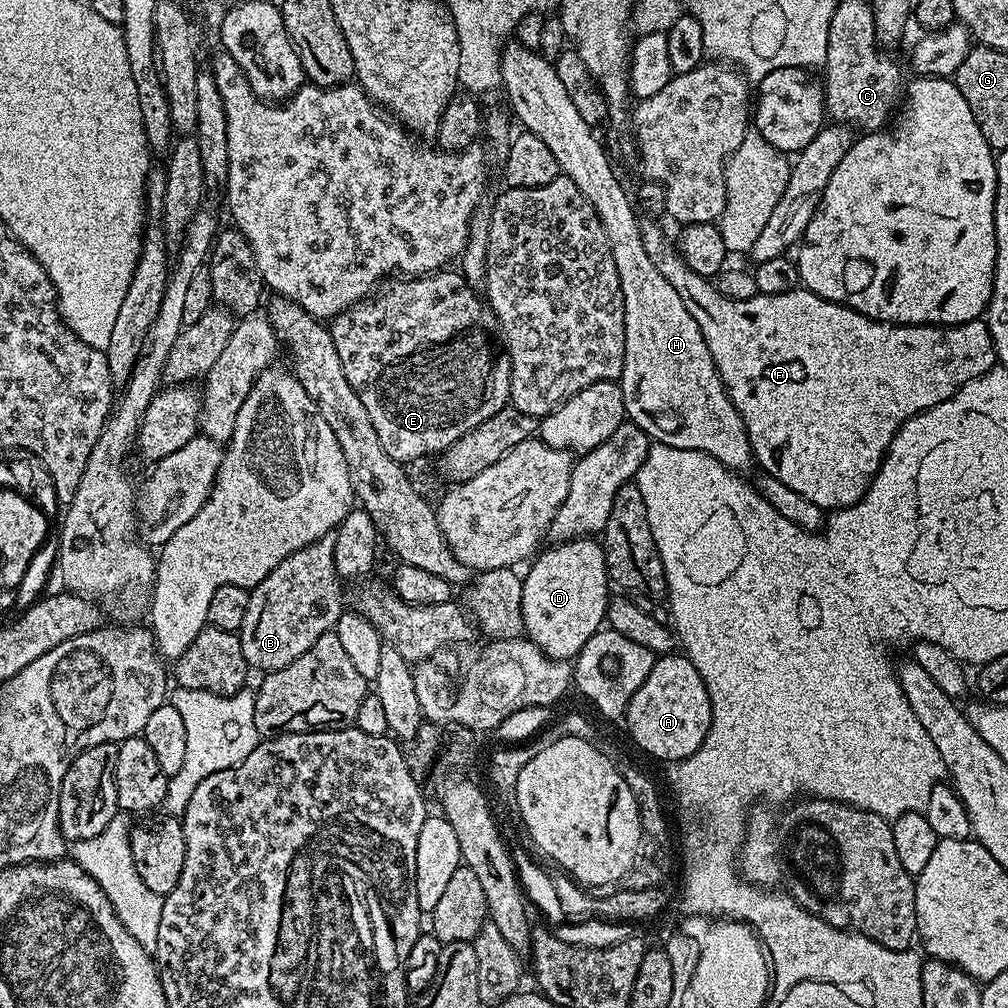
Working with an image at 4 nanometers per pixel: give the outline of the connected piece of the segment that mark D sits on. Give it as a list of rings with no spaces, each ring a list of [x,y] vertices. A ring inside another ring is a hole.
[[[581,538],[566,540],[548,547],[552,548],[546,549],[544,553],[541,551],[528,564],[528,572],[522,578],[524,636],[532,640],[545,656],[572,662],[582,650],[582,646],[586,646],[586,642],[590,642],[592,635],[600,631],[608,615],[610,577],[608,568],[604,565],[604,546],[599,539]]]

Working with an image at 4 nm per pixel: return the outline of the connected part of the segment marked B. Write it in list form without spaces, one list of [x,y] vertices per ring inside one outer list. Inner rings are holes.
[[[329,534],[290,554],[249,591],[250,606],[246,606],[246,618],[242,618],[238,633],[249,669],[261,668],[264,674],[282,670],[306,654],[322,634],[335,629],[342,611],[342,580],[334,566],[334,540],[335,535]]]

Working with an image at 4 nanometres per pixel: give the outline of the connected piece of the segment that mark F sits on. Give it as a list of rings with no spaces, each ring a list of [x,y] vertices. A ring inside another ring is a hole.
[[[663,261],[662,267],[664,274],[667,276],[668,281],[674,286],[674,290],[678,290],[678,298],[682,298],[682,303],[685,304],[686,310],[690,310],[690,318],[694,318],[694,322],[698,322],[698,326],[702,330],[702,338],[706,338],[706,346],[710,348],[710,354],[714,358],[716,363],[716,369],[720,371],[720,377],[724,383],[724,388],[728,392],[730,402],[738,410],[738,414],[742,418],[742,422],[746,426],[746,434],[748,435],[748,441],[752,447],[752,454],[755,463],[761,464],[764,467],[763,471],[769,476],[778,478],[778,482],[786,482],[786,486],[790,486],[790,490],[796,491],[798,494],[802,494],[802,498],[810,498],[810,502],[814,502],[814,506],[825,510],[835,510],[838,508],[848,508],[852,504],[856,504],[864,496],[864,492],[868,489],[868,484],[872,481],[873,476],[876,475],[876,471],[880,469],[880,464],[884,460],[884,452],[890,446],[890,442],[894,438],[894,434],[903,424],[912,416],[917,416],[919,412],[925,412],[928,408],[938,406],[938,402],[943,400],[949,400],[956,391],[966,382],[970,382],[974,378],[978,378],[982,374],[986,374],[997,363],[996,358],[996,345],[992,343],[992,335],[988,333],[988,325],[983,319],[971,320],[965,324],[957,324],[955,326],[937,326],[935,324],[885,324],[882,320],[871,320],[869,316],[863,316],[861,312],[856,312],[852,308],[847,308],[845,304],[835,304],[833,300],[823,300],[818,294],[809,292],[807,288],[801,286],[793,290],[793,292],[787,292],[786,294],[770,294],[769,296],[761,296],[757,294],[748,300],[735,300],[728,296],[724,296],[717,293],[717,285],[713,283],[707,276],[700,276],[696,272],[692,271],[687,266],[681,266],[679,263],[675,264],[674,261]]]

